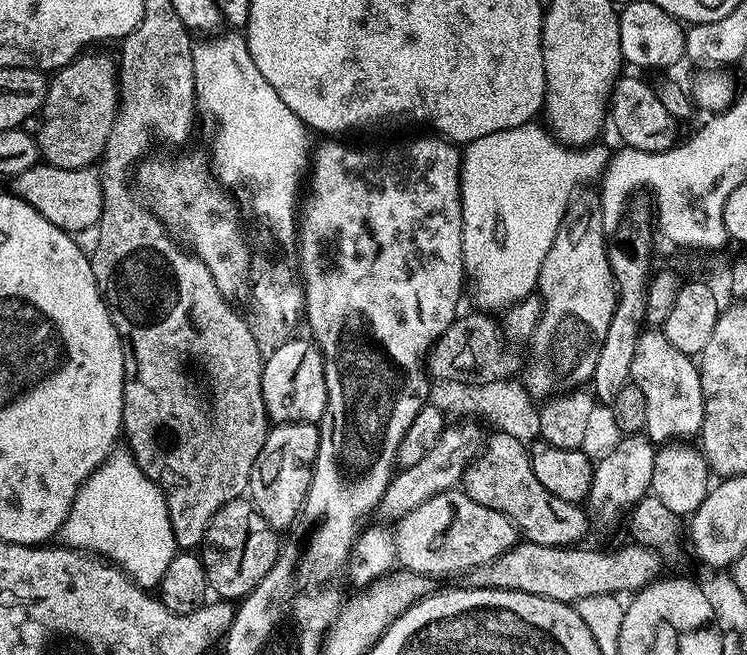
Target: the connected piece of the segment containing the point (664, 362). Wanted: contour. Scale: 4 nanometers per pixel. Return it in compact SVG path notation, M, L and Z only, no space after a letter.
M644 330L641 331L640 336L636 340L634 346L634 358L630 362L630 380L640 387L642 394L646 394L646 422L648 423L646 429L646 435L649 440L653 442L672 442L677 438L690 438L686 436L695 437L700 430L700 423L704 421L704 391L700 388L700 370L697 361L691 356L682 354L682 350L678 350L678 346L674 346L670 343L670 338L666 338L666 334L662 330Z

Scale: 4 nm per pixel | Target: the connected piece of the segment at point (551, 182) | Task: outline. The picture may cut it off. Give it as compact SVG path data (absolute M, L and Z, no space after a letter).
M532 127L486 134L471 141L462 152L460 201L464 223L464 271L470 281L470 292L472 288L476 295L475 307L480 310L504 310L533 295L540 283L542 262L546 254L550 254L558 226L577 191L580 160L576 156L579 155Z

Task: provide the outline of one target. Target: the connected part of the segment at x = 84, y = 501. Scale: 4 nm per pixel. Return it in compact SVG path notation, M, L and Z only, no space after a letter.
M113 451L108 459L81 484L80 491L68 509L68 516L64 519L63 534L63 543L67 547L85 554L92 553L97 557L107 558L145 590L155 589L159 585L160 579L166 574L166 568L178 555L174 530L168 517L165 489L142 472L131 451Z

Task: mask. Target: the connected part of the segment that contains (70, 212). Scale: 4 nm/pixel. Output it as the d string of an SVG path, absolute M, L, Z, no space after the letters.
M39 162L16 174L11 184L11 191L17 198L34 205L42 220L48 221L53 228L61 228L66 234L75 233L75 228L84 228L101 218L100 177L91 167L66 170Z

